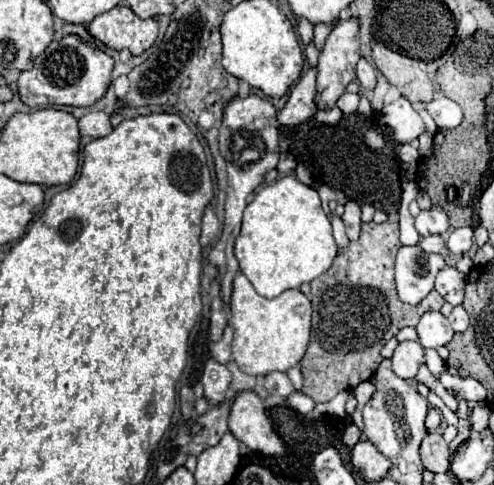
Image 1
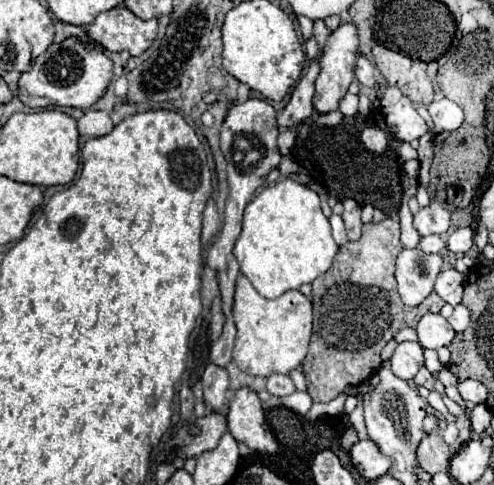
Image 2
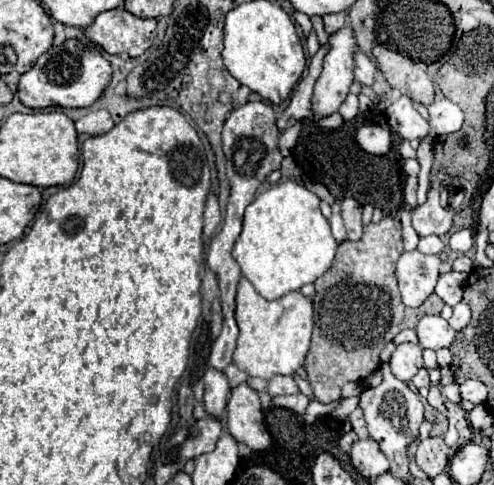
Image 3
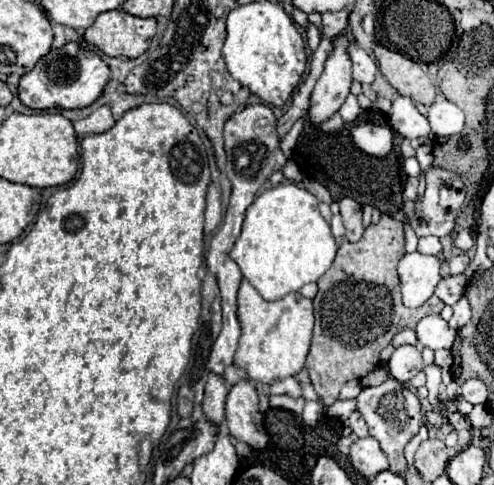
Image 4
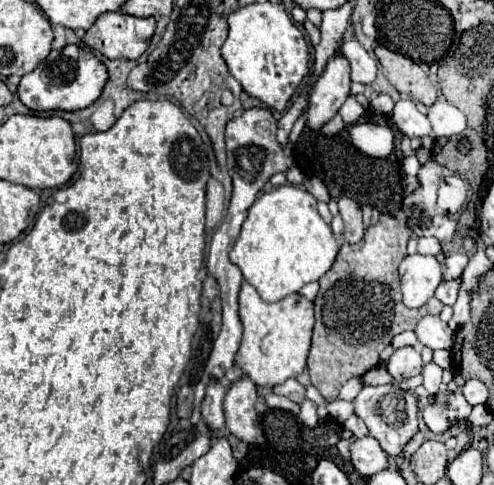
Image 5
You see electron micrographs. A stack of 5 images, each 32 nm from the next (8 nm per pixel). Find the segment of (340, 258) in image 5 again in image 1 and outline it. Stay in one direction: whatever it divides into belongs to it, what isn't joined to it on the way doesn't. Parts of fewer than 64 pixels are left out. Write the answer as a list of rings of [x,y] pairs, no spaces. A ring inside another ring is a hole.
[[[396,222],[362,224],[360,238],[346,246],[344,254],[340,254],[334,260],[328,272],[312,280],[312,336],[310,336],[306,356],[300,362],[300,370],[304,376],[302,394],[310,396],[314,402],[328,402],[338,392],[354,390],[360,382],[370,380],[382,362],[380,350],[386,344],[386,340],[396,336],[404,326],[416,326],[424,312],[442,308],[444,298],[436,290],[432,290],[426,296],[426,300],[420,302],[418,306],[404,304],[398,298],[396,286],[394,286],[394,258],[398,248],[400,248],[400,240],[398,240]]]

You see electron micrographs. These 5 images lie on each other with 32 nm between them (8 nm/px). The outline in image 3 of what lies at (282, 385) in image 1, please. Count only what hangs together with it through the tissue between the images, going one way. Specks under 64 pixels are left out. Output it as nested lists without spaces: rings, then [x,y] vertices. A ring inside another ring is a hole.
[[[272,376],[268,380],[268,394],[296,394],[298,386],[294,384],[292,376]]]

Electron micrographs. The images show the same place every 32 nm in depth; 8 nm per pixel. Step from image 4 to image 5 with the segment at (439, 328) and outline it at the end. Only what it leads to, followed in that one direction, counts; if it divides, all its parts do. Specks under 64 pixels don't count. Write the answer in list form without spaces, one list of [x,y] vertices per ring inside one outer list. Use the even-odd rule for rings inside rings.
[[[424,316],[416,326],[416,336],[420,344],[428,346],[430,350],[438,348],[450,350],[454,344],[454,330],[438,316]]]

